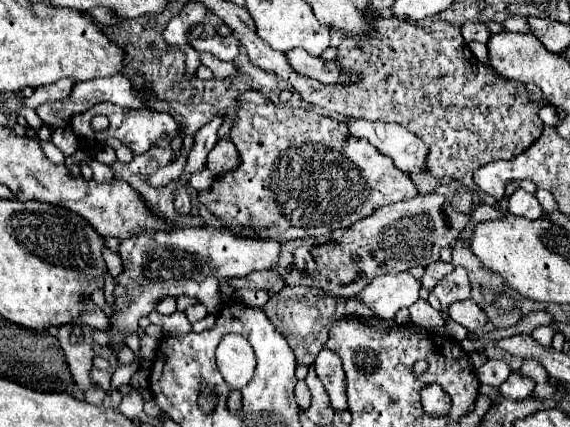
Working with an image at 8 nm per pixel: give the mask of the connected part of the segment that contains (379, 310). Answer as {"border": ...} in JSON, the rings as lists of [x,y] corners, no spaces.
{"border":[[[407,271],[397,275],[381,275],[361,289],[359,301],[365,303],[375,317],[391,321],[401,307],[409,307],[419,299],[419,287],[419,279],[413,279]]]}

